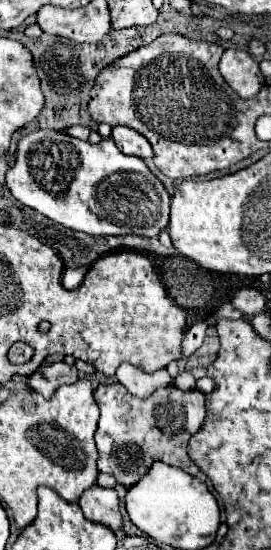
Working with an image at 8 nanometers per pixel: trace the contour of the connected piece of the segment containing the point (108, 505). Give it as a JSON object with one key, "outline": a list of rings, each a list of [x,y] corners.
{"outline":[[[94,484],[80,496],[78,504],[88,520],[106,524],[114,532],[120,528],[122,516],[118,510],[118,496],[116,496],[114,488],[102,488],[102,486]]]}

